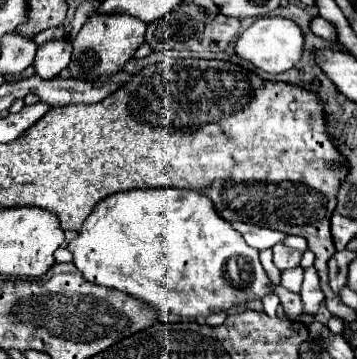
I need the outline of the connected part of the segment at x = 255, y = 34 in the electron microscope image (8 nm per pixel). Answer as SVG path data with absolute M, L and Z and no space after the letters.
M259 17L251 27L247 27L235 41L237 57L249 61L253 67L265 73L283 73L301 59L303 33L295 21L283 17Z

